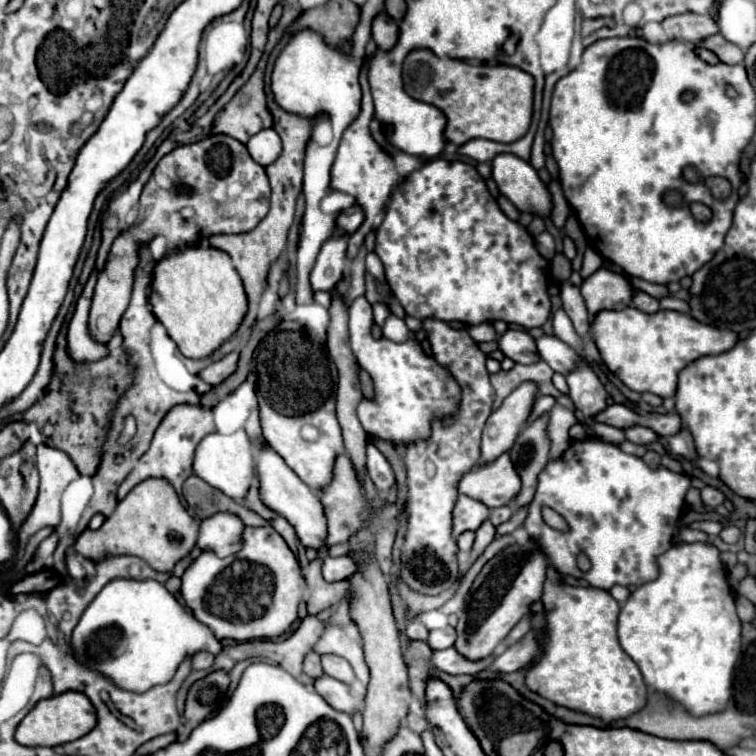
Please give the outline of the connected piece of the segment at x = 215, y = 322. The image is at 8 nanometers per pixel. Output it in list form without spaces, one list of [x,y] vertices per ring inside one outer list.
[[[200,246],[186,248],[180,252],[170,252],[160,262],[156,262],[154,276],[152,276],[150,304],[152,304],[154,316],[164,324],[164,328],[168,330],[168,336],[178,344],[178,350],[186,358],[204,358],[212,354],[224,340],[228,340],[236,332],[248,308],[242,280],[234,270],[230,256],[222,250],[200,248]]]

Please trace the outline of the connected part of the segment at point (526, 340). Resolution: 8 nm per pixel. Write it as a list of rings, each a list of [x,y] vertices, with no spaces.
[[[506,330],[498,338],[498,348],[504,352],[506,358],[518,364],[534,364],[538,362],[534,338],[524,330]]]

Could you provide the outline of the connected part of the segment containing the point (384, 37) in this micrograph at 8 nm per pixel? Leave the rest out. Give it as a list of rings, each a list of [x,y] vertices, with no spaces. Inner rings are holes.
[[[380,12],[372,20],[372,38],[380,50],[390,50],[398,38],[398,24],[386,12]]]

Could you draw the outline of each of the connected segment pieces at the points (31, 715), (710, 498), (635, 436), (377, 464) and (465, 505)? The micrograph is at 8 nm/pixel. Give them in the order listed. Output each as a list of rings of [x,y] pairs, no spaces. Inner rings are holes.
[[[64,692],[40,700],[16,728],[16,742],[22,746],[58,746],[88,734],[96,724],[96,710],[82,692]]]
[[[704,486],[702,488],[702,502],[704,506],[710,506],[710,508],[716,508],[724,502],[724,494],[712,486]]]
[[[630,426],[630,428],[626,428],[626,438],[634,444],[650,444],[658,436],[654,434],[654,430],[650,430],[646,426]]]
[[[370,442],[366,446],[366,456],[368,456],[368,464],[366,464],[368,476],[374,482],[374,486],[378,490],[390,490],[396,484],[396,480],[394,480],[394,472],[390,468],[388,460],[384,458],[384,454]]]
[[[460,494],[456,500],[456,506],[452,510],[452,518],[454,518],[452,536],[458,538],[466,530],[478,530],[478,526],[488,518],[488,514],[490,514],[490,510],[482,502]]]

